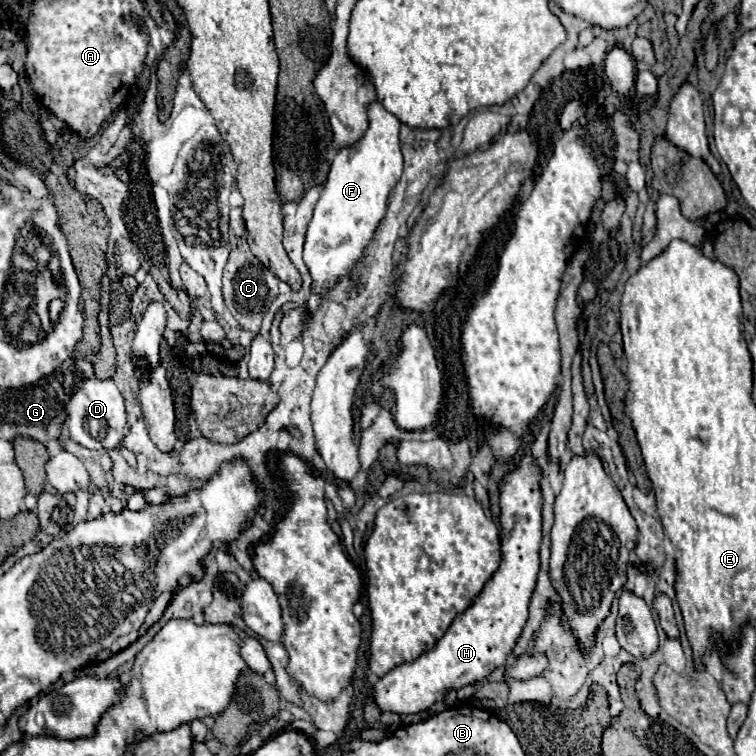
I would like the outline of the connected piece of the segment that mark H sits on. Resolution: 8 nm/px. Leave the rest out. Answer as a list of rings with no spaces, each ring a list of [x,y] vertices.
[[[526,453],[520,465],[504,477],[500,493],[500,539],[502,539],[502,563],[500,569],[486,583],[480,597],[470,609],[460,613],[444,637],[416,661],[402,663],[386,673],[374,685],[374,703],[382,713],[412,715],[422,713],[436,701],[444,699],[450,689],[482,683],[496,667],[506,665],[524,625],[528,619],[530,595],[536,587],[536,575],[540,567],[538,549],[542,541],[542,495],[538,487],[538,469]]]

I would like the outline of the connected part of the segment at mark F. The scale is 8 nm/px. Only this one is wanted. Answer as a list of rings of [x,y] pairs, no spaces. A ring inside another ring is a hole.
[[[372,101],[368,105],[368,129],[362,139],[350,147],[342,147],[332,161],[304,243],[304,263],[314,279],[312,295],[306,303],[310,313],[318,309],[326,291],[362,257],[364,247],[386,213],[388,195],[402,175],[400,125],[398,117],[388,113],[378,101]]]

